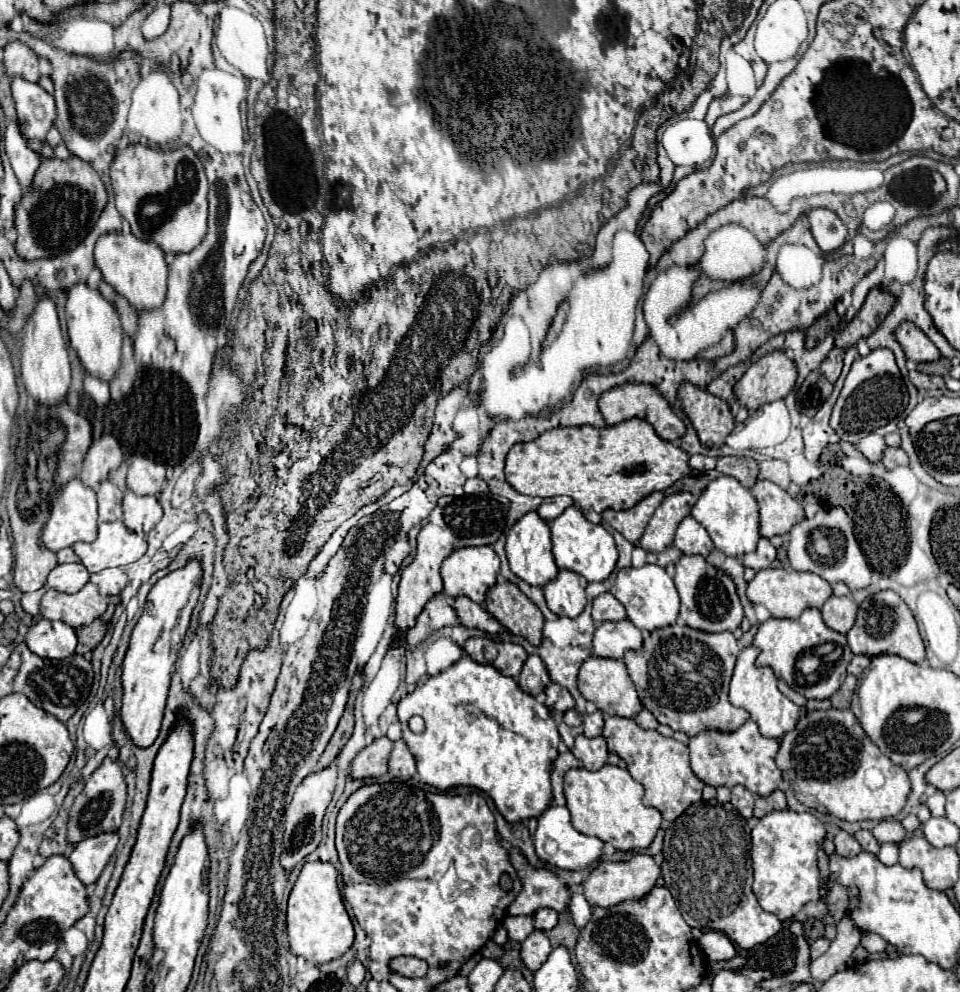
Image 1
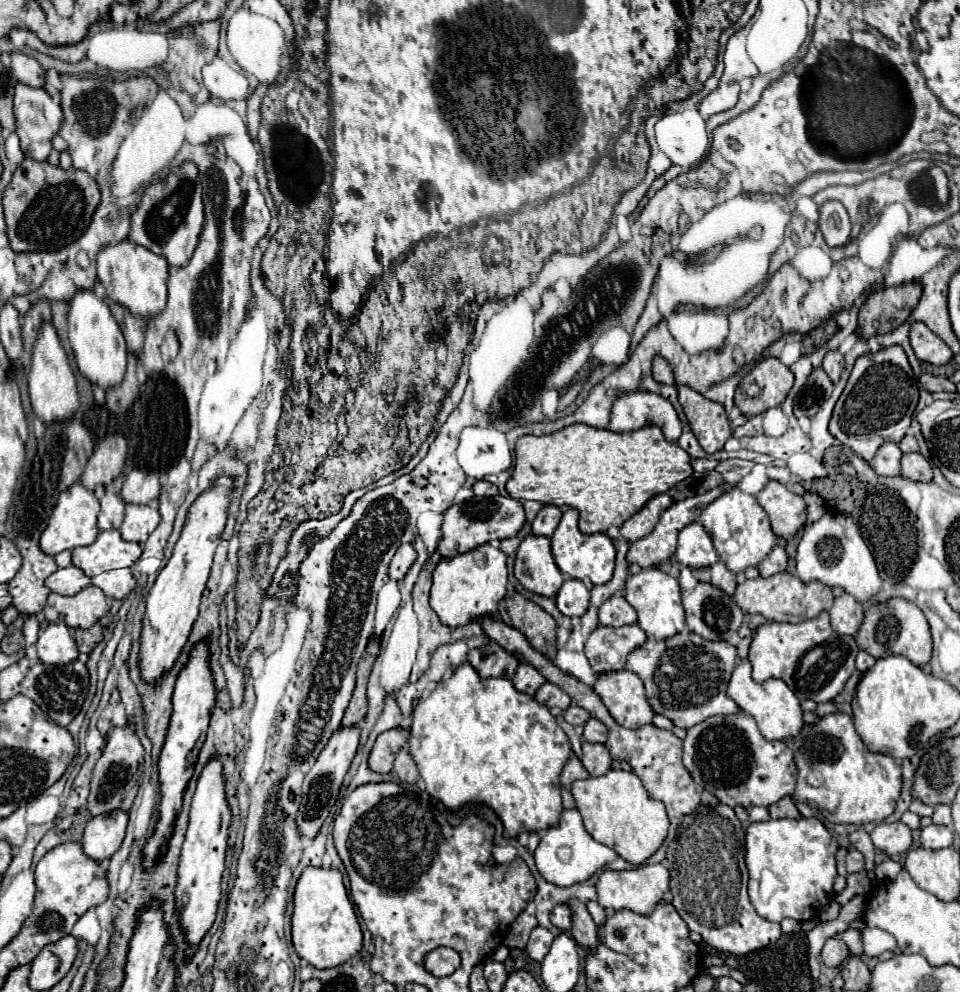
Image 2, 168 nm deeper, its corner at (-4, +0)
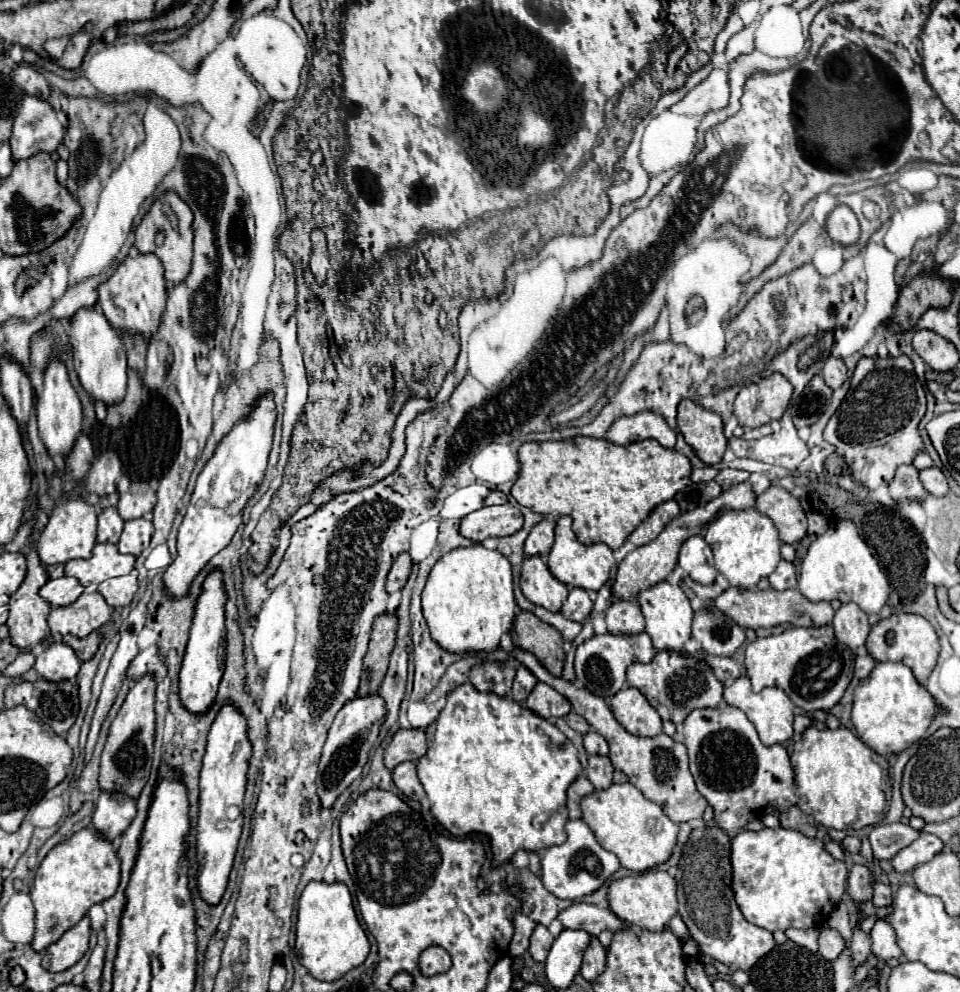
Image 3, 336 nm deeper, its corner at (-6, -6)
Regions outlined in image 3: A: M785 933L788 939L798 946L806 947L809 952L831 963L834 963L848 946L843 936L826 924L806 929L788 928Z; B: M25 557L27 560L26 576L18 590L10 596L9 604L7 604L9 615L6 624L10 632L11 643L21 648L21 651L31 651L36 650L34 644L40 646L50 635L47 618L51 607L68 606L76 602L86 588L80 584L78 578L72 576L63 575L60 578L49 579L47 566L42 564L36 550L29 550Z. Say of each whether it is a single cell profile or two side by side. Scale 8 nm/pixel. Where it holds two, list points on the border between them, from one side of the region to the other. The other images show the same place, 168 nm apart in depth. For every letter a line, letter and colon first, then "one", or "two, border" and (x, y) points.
A: two, border (827, 928), (818, 935), (817, 954)
B: two, border (49, 579), (38, 592), (51, 606)

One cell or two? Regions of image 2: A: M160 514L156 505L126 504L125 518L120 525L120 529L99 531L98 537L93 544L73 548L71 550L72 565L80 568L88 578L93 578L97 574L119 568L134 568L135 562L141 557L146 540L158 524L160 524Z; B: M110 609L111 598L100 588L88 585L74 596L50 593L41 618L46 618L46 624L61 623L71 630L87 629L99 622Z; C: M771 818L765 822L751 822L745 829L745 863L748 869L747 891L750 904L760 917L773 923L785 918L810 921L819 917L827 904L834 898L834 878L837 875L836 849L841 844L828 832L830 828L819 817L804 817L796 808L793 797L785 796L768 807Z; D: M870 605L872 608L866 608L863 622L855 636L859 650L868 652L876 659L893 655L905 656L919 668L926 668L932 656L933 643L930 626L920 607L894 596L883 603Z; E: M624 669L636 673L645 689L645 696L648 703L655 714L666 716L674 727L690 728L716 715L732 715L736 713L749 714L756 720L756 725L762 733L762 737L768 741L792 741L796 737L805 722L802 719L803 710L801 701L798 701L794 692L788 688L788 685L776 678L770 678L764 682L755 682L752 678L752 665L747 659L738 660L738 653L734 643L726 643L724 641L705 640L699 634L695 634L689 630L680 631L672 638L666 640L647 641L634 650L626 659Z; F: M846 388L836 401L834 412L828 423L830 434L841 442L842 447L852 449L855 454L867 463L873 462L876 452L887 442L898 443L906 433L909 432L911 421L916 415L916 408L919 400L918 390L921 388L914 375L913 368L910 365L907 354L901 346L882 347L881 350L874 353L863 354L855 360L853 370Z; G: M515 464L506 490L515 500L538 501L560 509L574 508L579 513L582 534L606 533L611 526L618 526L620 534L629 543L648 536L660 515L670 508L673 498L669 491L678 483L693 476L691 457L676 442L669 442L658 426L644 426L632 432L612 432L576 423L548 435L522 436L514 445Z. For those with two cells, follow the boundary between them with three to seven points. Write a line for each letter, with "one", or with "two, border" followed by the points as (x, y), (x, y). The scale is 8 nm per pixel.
A: two, border (119, 529), (118, 531), (123, 539), (136, 541), (141, 546)
B: one
C: two, border (771, 817), (787, 818), (802, 818)
D: one
E: two, border (738, 660), (733, 667), (725, 692), (741, 711)
F: one
G: two, border (668, 493), (654, 495), (619, 527)

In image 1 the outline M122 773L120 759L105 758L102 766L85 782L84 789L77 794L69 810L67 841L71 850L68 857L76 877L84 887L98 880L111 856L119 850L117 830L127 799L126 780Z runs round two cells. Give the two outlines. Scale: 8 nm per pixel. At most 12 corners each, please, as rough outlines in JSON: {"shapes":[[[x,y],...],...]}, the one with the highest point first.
{"shapes":[[[105,758],[69,810],[70,848],[117,833],[127,799],[120,759]],[[102,833],[68,855],[84,887],[119,850],[118,833]]]}

